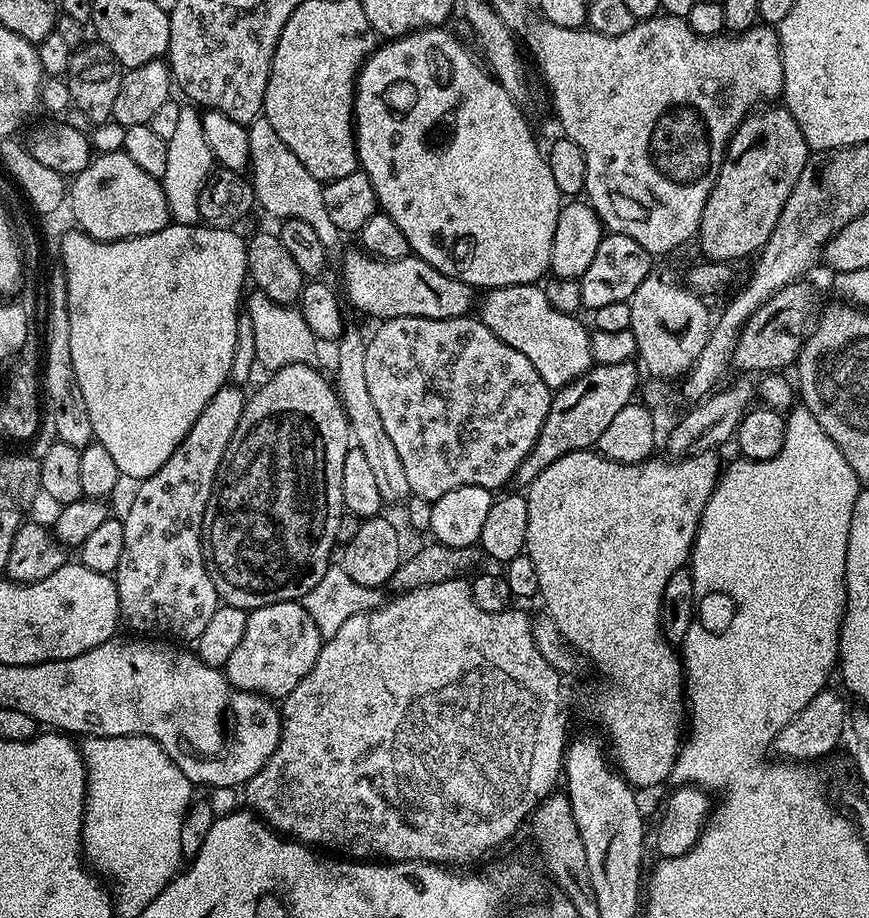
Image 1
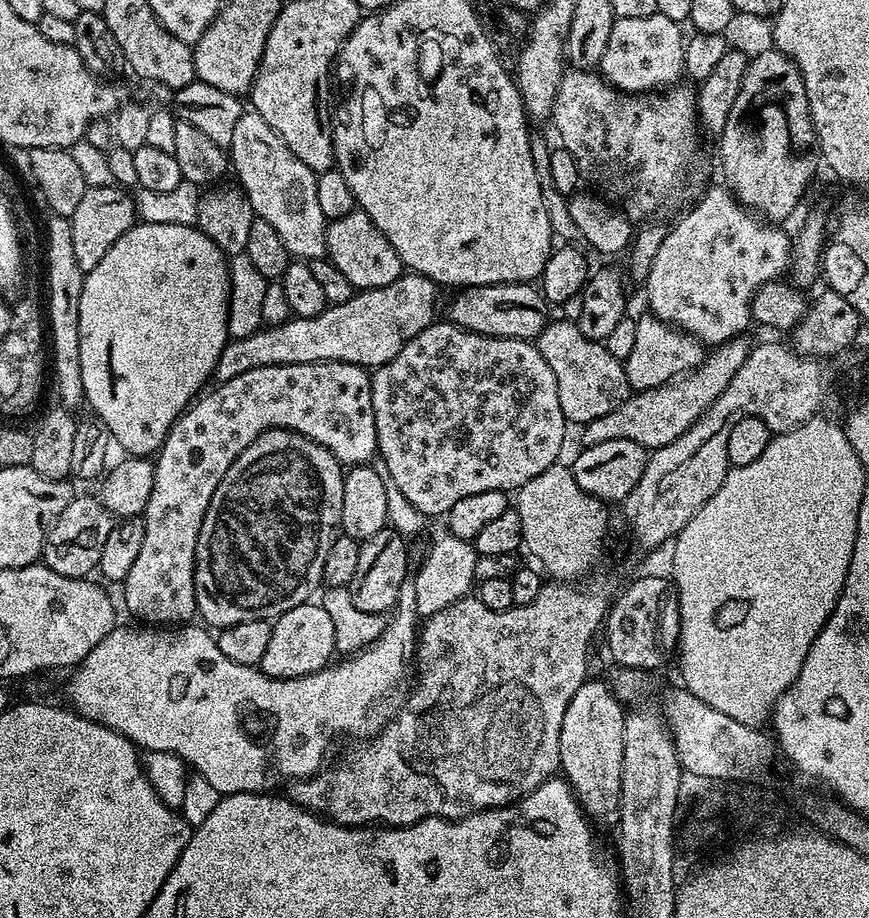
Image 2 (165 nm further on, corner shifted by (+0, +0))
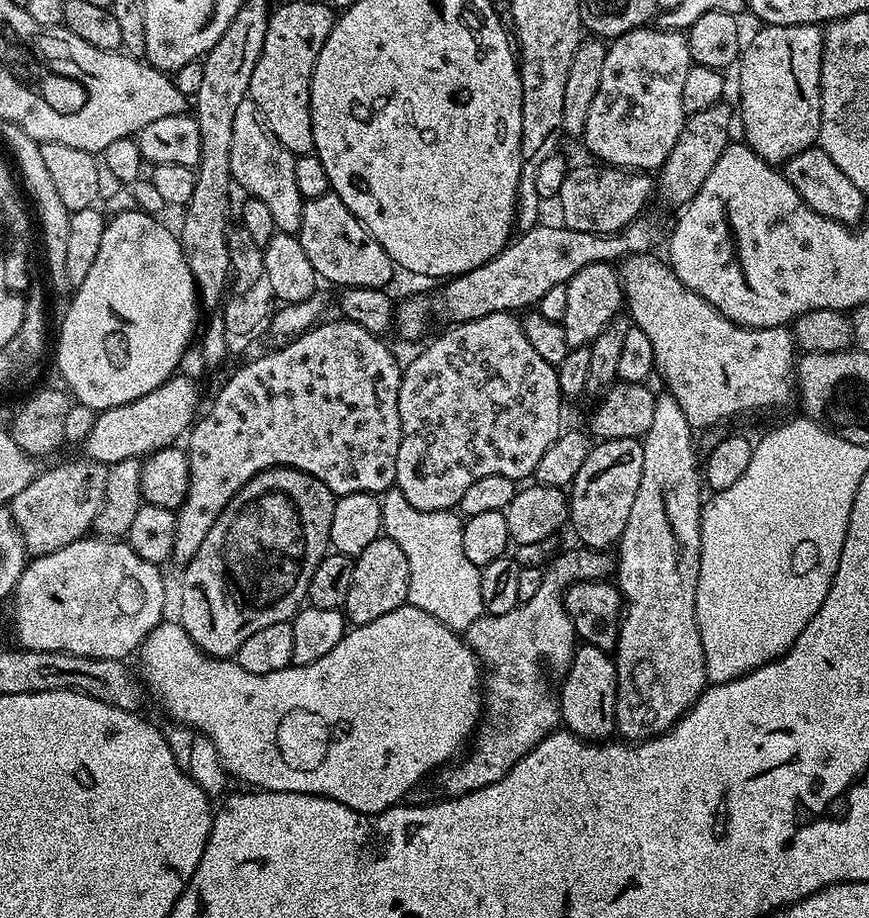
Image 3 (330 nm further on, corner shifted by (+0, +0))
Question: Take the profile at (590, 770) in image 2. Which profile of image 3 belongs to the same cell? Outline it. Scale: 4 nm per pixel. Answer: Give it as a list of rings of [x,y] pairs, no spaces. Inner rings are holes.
[[[593,644],[577,647],[572,655],[572,664],[562,677],[564,685],[558,688],[560,719],[563,727],[580,737],[581,740],[604,742],[608,735],[616,732],[616,661],[609,653],[596,648]]]

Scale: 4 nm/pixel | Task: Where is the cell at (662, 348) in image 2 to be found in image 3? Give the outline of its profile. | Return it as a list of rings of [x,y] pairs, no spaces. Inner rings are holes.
[[[643,252],[642,254],[634,254],[633,256],[624,257],[619,265],[620,284],[624,287],[624,295],[626,297],[626,312],[635,327],[643,330],[652,343],[654,349],[654,362],[656,363],[654,372],[658,377],[664,379],[667,391],[678,402],[678,406],[682,406],[682,412],[686,414],[686,418],[692,424],[693,429],[712,428],[715,424],[720,424],[723,420],[732,420],[735,416],[744,416],[747,412],[764,412],[767,408],[780,408],[783,404],[793,403],[794,389],[796,388],[796,362],[798,359],[798,345],[789,329],[781,326],[778,328],[744,328],[740,324],[736,324],[730,318],[726,318],[714,306],[710,306],[710,302],[706,302],[706,298],[702,298],[698,294],[694,294],[694,290],[690,290],[683,282],[672,273],[671,267],[663,259],[660,260],[656,254],[652,252]]]

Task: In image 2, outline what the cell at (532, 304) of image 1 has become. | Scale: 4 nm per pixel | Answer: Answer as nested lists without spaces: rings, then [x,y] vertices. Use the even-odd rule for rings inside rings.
[[[563,318],[553,319],[534,343],[542,358],[546,358],[546,366],[554,370],[554,382],[558,382],[558,406],[562,406],[565,421],[572,423],[573,420],[576,426],[589,424],[594,418],[602,418],[602,414],[610,414],[610,410],[622,406],[622,402],[628,399],[630,389],[623,363],[614,358],[614,354],[610,354],[601,341],[586,338],[575,322]]]

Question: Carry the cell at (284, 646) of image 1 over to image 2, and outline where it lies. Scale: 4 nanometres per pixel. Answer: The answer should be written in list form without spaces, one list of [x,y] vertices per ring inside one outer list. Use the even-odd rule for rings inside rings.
[[[309,602],[294,606],[294,610],[286,610],[276,617],[270,643],[266,646],[266,654],[262,654],[258,667],[267,676],[297,680],[328,667],[335,652],[334,622],[330,614],[326,614],[323,603]]]

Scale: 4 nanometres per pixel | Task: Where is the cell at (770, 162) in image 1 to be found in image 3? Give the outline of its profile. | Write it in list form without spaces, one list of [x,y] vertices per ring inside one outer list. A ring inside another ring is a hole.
[[[769,24],[767,26],[761,27],[761,32],[756,32],[752,36],[752,41],[745,43],[743,45],[742,51],[738,57],[738,69],[740,68],[740,112],[738,108],[738,120],[744,123],[744,136],[742,136],[743,143],[747,144],[748,147],[754,149],[755,152],[762,157],[766,163],[773,166],[783,165],[784,161],[794,158],[796,154],[802,150],[813,147],[819,141],[820,138],[820,53],[824,47],[824,33],[815,24]]]

